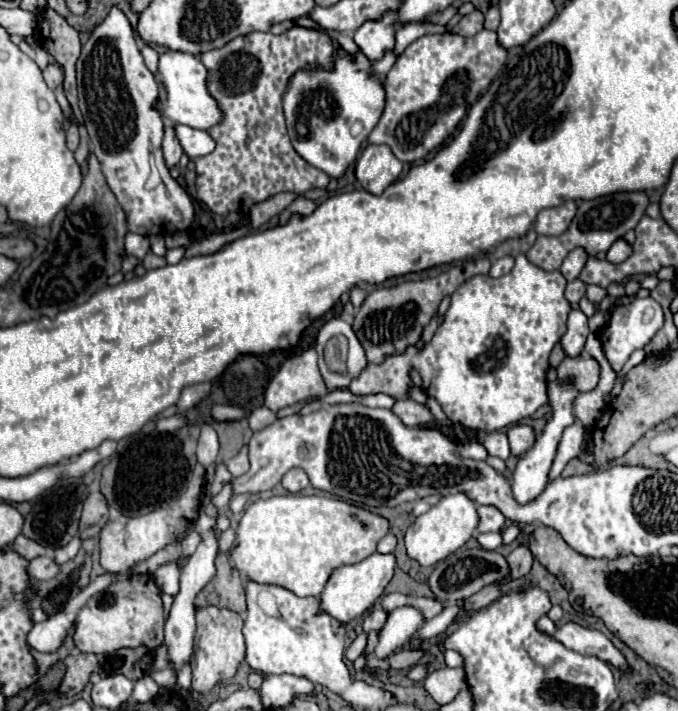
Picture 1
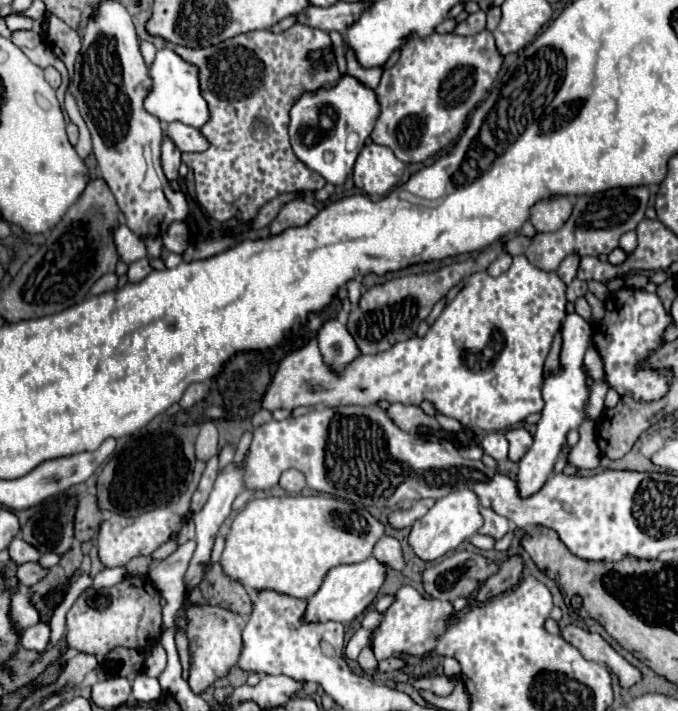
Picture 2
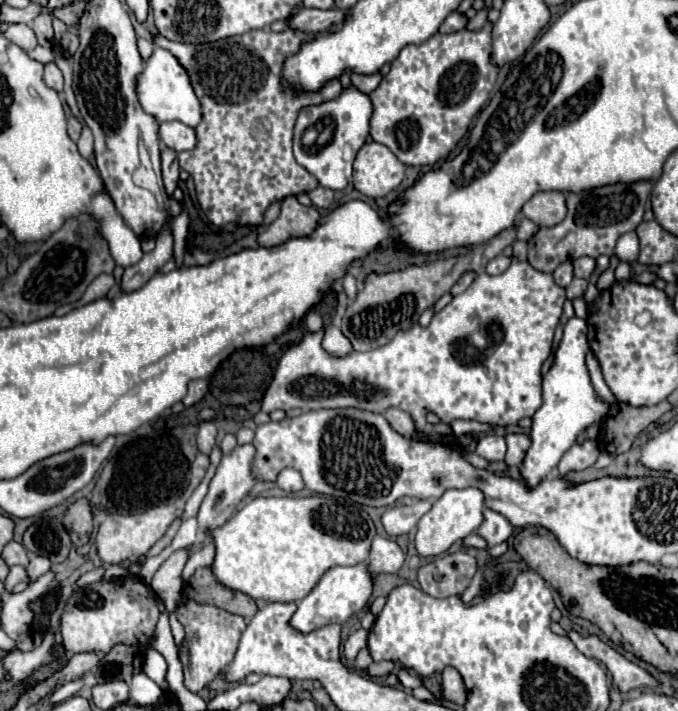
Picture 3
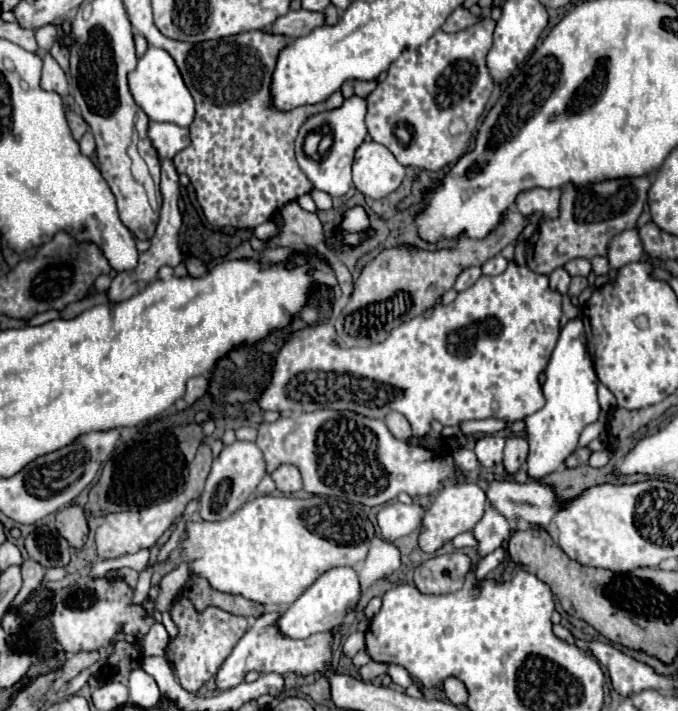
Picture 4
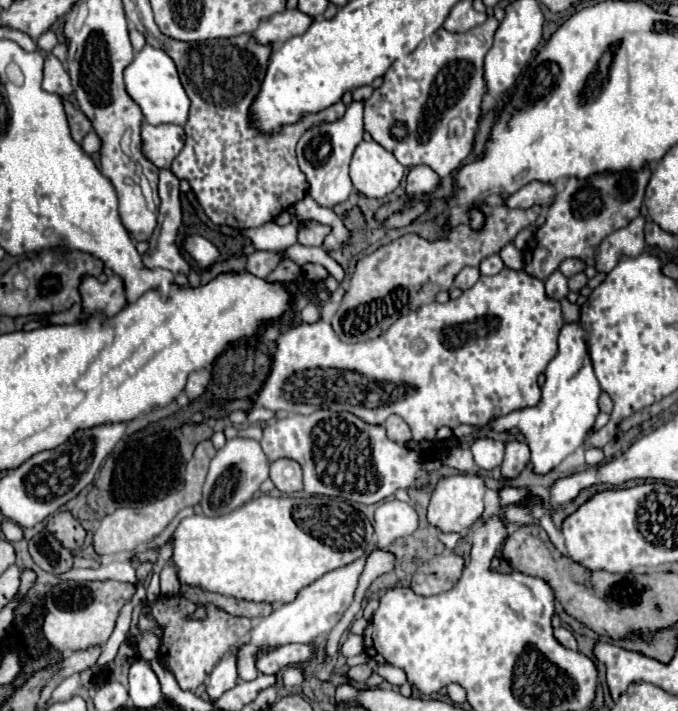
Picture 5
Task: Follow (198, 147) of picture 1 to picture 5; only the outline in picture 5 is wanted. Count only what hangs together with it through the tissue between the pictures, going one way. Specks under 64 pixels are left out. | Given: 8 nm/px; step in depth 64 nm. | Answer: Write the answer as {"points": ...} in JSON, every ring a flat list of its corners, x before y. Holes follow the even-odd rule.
{"points":[[146,124,142,126,144,156,158,168,168,168,170,162,184,148,184,128,176,124]]}

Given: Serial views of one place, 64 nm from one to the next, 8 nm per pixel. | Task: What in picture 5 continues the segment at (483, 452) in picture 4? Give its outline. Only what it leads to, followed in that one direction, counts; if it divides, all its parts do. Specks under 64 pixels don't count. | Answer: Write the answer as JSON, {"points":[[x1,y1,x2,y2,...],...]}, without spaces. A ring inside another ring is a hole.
{"points":[[478,438,472,444,472,454,474,454,474,462,478,468,492,470,502,464,504,442,494,440,494,438]]}

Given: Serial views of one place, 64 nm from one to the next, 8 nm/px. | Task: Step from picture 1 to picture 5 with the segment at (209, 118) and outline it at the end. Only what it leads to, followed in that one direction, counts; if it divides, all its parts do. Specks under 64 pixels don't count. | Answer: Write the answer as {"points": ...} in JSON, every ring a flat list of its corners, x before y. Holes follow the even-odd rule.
{"points":[[146,44,134,56,134,62,124,70,124,82,130,98,142,108,142,114,148,124,166,124,166,122,178,126,186,124,190,114,190,100,180,84,172,58,164,50]]}

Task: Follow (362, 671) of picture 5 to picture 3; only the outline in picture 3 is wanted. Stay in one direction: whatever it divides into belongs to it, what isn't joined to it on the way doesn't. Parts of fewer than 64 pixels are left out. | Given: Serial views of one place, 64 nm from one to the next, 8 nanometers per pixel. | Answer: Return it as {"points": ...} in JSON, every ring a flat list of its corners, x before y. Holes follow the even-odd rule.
{"points":[[386,660,386,662,374,662,374,664,368,668,368,674,370,674,370,676,388,676,394,668,396,668,396,664,390,662,390,660]]}

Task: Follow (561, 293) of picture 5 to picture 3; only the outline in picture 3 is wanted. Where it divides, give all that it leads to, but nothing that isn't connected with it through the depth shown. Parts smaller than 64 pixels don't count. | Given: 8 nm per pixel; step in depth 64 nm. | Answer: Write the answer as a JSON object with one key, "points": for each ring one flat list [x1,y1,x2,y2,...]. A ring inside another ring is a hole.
{"points":[[572,260,562,262,562,264,554,270,554,280,556,280,556,284,560,284,560,286,564,286,564,288,572,282,572,278,574,278,574,272,572,272]]}

